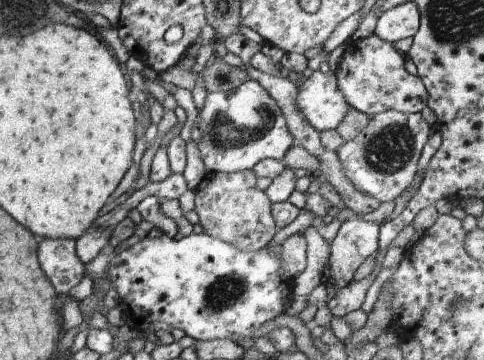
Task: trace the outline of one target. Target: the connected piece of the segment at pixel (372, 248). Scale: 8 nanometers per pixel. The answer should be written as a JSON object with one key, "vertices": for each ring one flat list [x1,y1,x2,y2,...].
{"vertices":[[354,215,345,220,331,242,330,282,337,289,345,287,360,264,379,250,381,224]]}

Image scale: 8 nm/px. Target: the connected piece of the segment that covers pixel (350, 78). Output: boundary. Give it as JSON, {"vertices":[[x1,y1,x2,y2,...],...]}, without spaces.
{"vertices":[[373,33,346,44,333,79,350,107,369,117,389,110,414,114,426,108,429,100,426,86,418,75,412,75,406,70,404,66,407,57,394,47,395,43,386,42]]}

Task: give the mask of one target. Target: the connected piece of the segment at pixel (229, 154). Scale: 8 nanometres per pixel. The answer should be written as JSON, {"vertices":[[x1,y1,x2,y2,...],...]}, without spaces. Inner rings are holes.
{"vertices":[[254,80,241,84,232,92,207,92,200,112,200,122,196,126,202,134,197,147,207,174,232,174,250,170,262,159,280,161,296,144,280,107,260,83]]}

